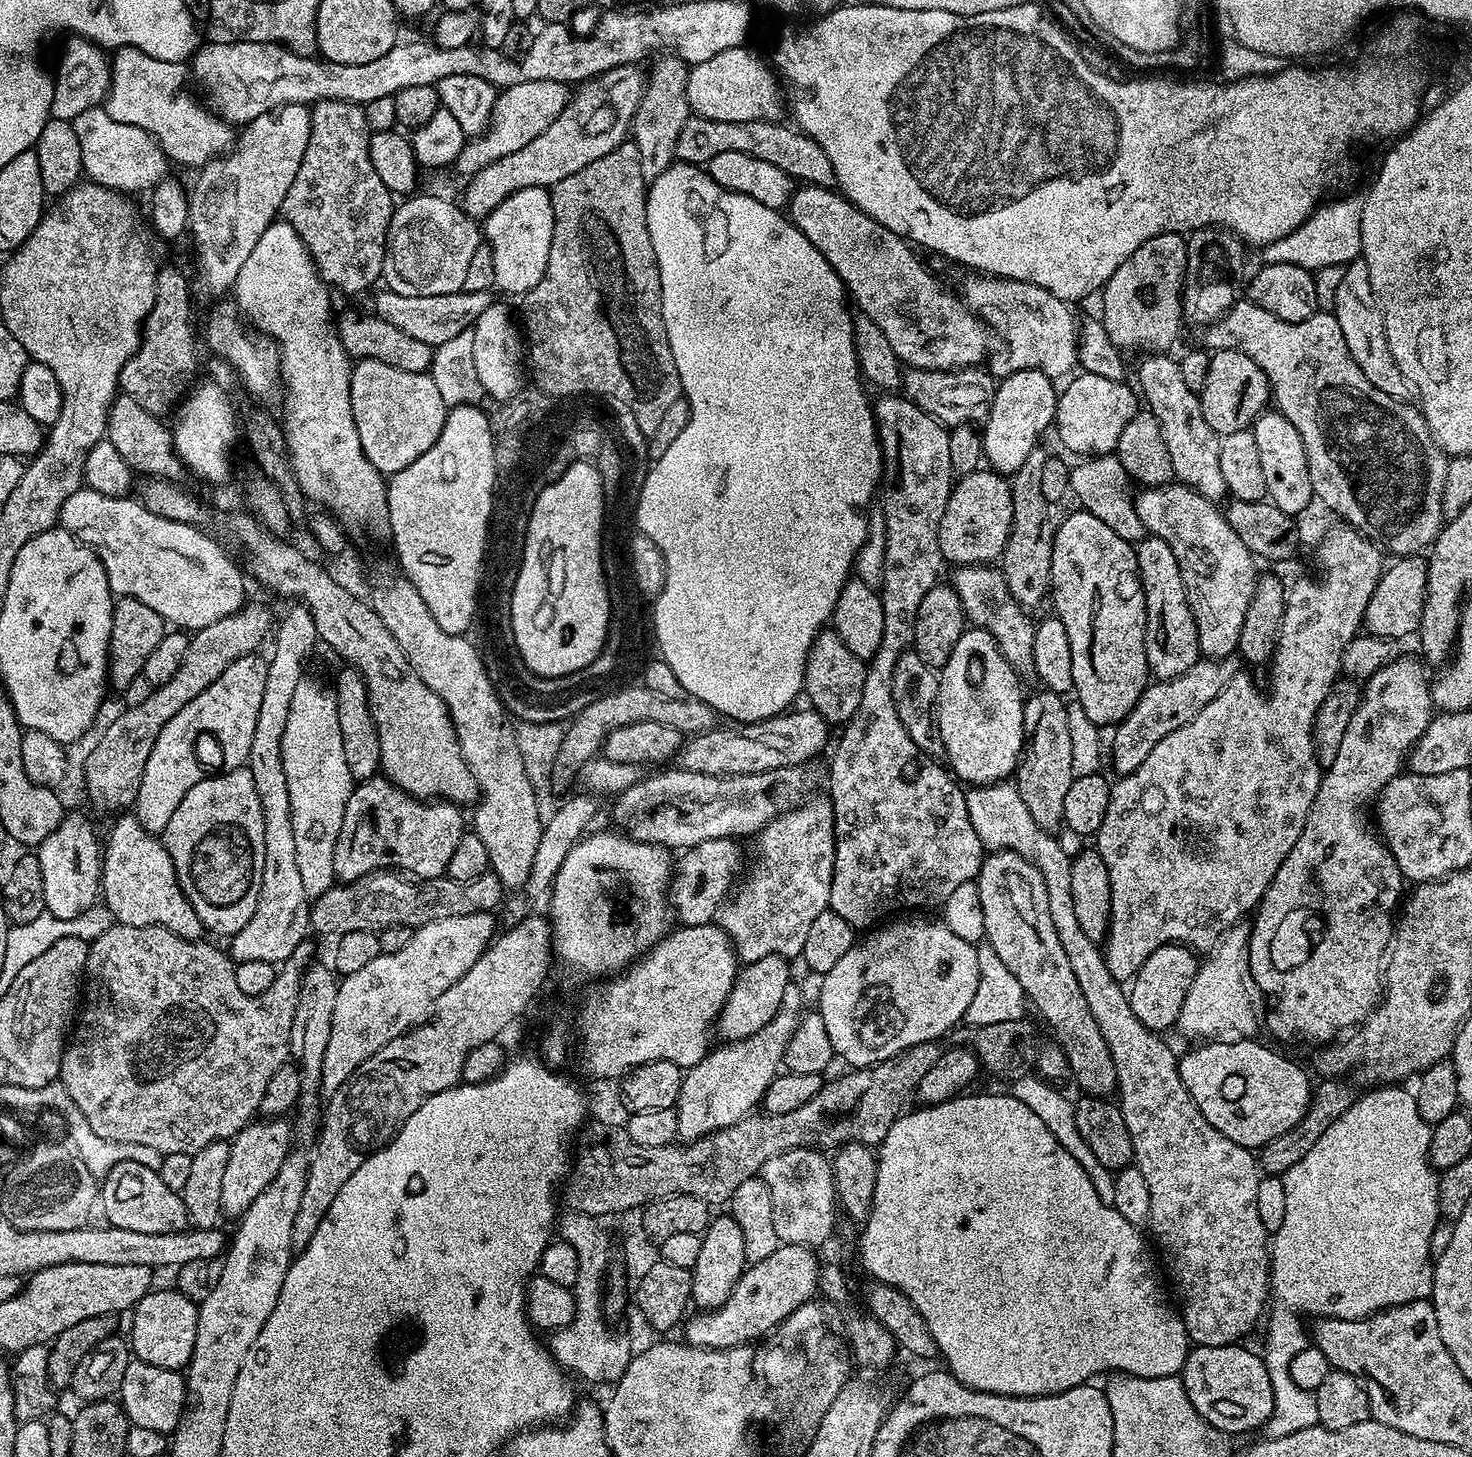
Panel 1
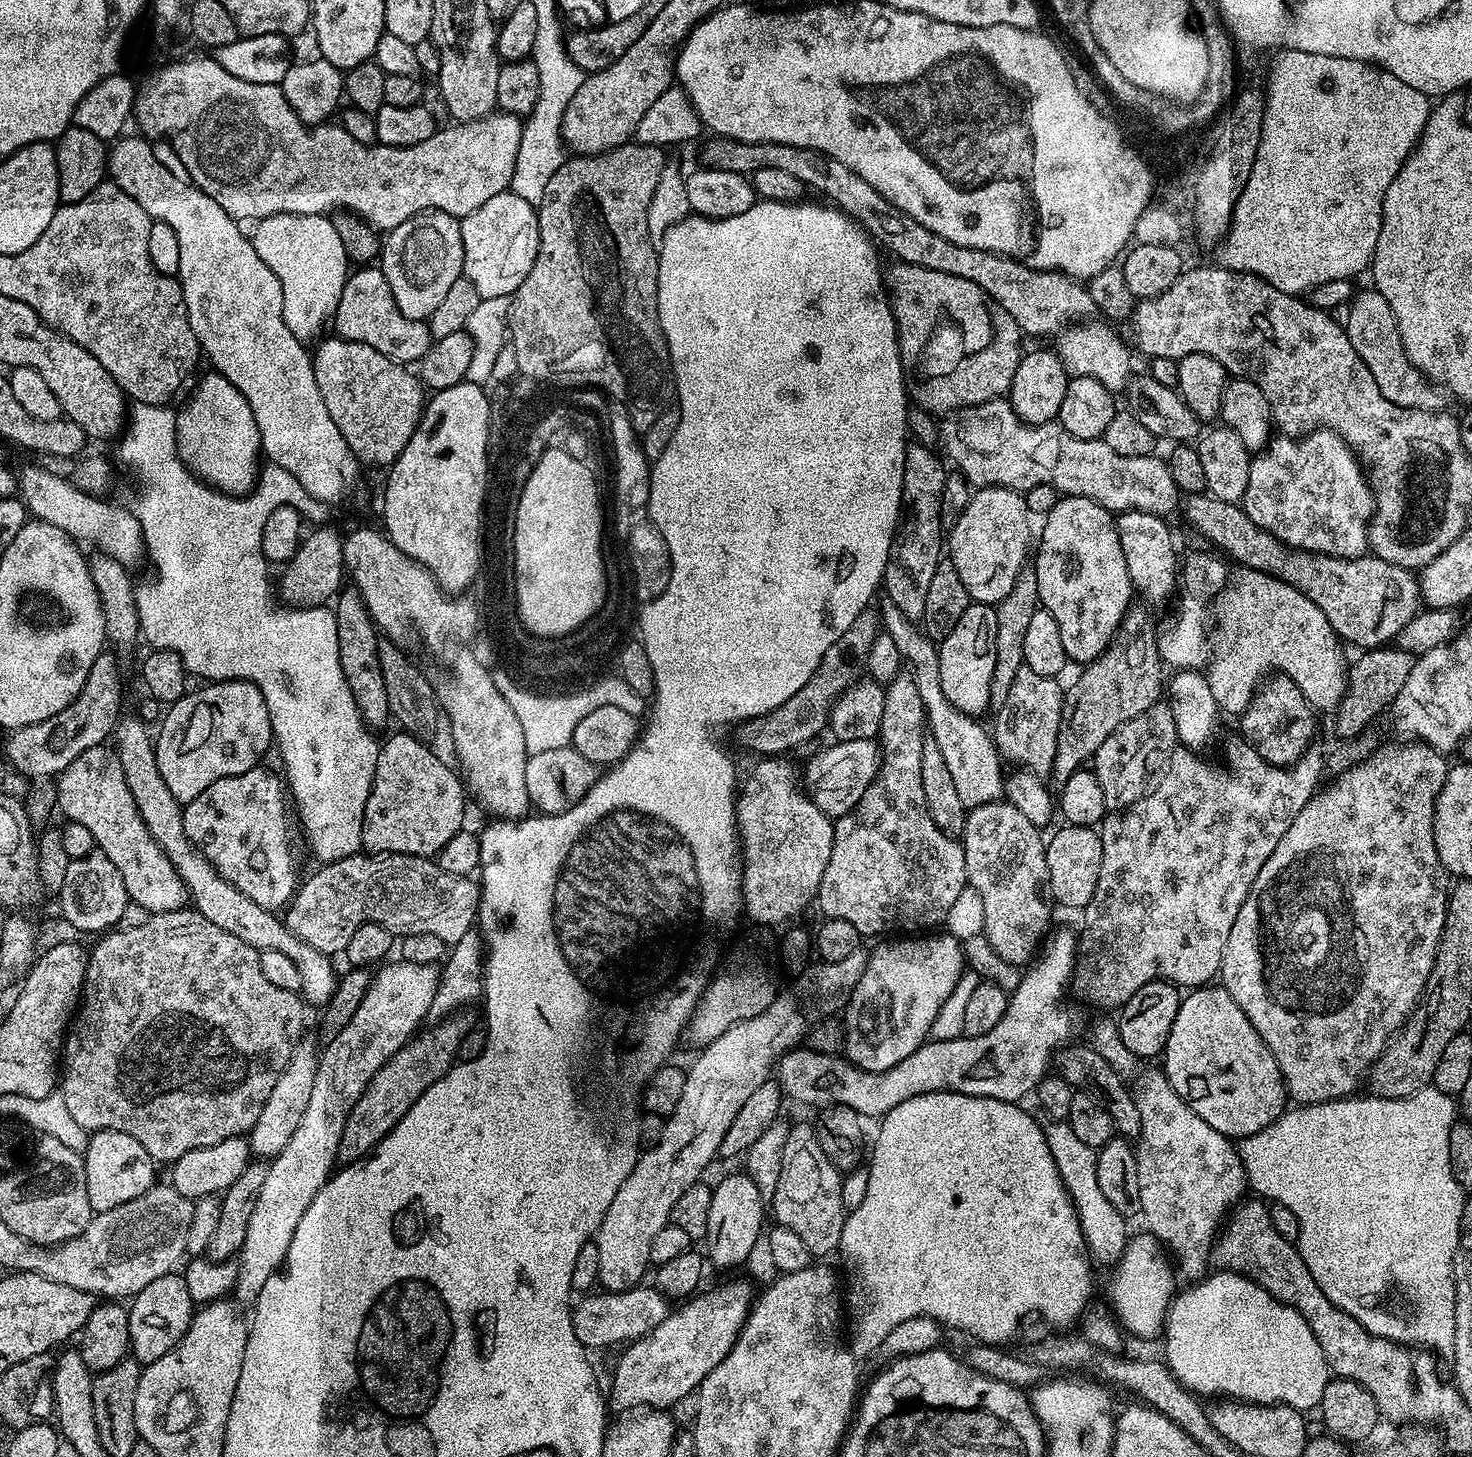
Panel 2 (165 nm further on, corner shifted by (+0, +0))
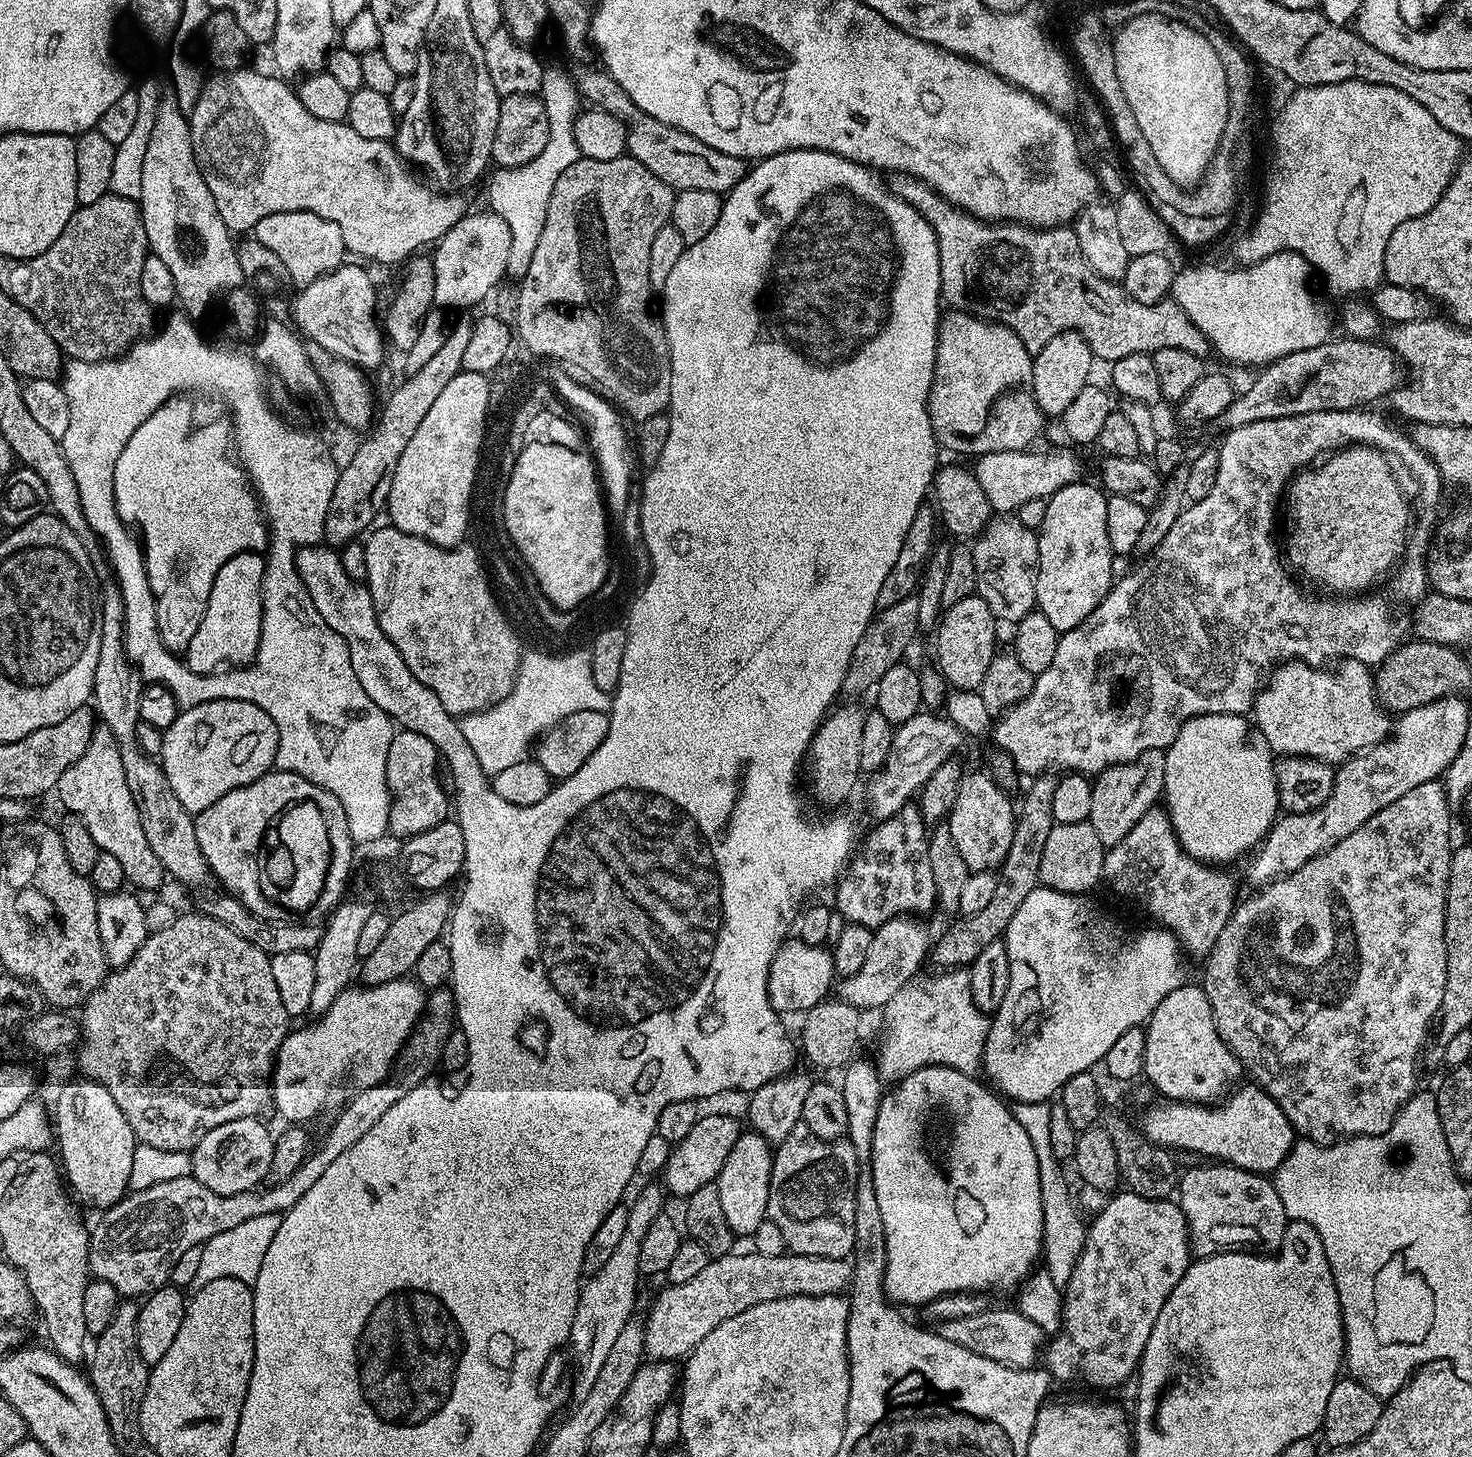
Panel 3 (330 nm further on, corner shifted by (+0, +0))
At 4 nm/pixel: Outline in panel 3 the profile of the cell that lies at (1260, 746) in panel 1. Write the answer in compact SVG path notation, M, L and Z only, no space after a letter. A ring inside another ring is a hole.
M1160 806L1142 814L1134 830L1130 830L1130 834L1122 838L1122 842L1111 845L1105 851L1102 880L1105 885L1108 883L1118 895L1125 896L1126 899L1133 900L1136 904L1141 904L1156 919L1153 921L1159 927L1174 933L1180 942L1181 949L1189 957L1192 955L1207 958L1212 952L1214 942L1218 942L1218 934L1222 934L1226 922L1232 916L1233 908L1238 903L1235 878L1223 867L1203 864L1200 860L1187 856L1174 834L1167 811Z

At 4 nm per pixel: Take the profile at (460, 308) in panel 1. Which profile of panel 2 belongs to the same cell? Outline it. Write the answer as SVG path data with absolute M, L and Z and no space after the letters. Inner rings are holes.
M360 266L349 275L346 286L342 290L342 298L338 298L334 324L335 320L334 332L341 340L366 343L367 346L378 350L379 354L405 366L415 365L421 356L427 354L428 347L434 343L432 332L425 321L406 318L406 314L398 310L394 302L394 294L383 272L376 266Z

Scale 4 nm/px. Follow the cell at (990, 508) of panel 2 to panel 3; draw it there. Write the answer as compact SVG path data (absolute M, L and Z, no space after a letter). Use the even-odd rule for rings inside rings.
M1000 514L989 520L971 545L976 571L976 592L990 606L997 621L1015 622L1036 608L1037 533L1022 526L1015 515Z

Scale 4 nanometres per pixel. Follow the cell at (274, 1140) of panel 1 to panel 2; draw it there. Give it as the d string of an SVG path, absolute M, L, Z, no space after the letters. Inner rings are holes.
M304 1034L293 1044L285 1069L282 1074L278 1074L278 1082L275 1082L274 1090L270 1090L270 1098L266 1098L262 1114L258 1114L258 1122L254 1122L252 1131L247 1133L248 1150L253 1157L271 1161L272 1157L286 1150L290 1134L294 1134L298 1122L302 1122L302 1114L306 1114L306 1102L310 1102L310 1094L314 1091L314 1074L318 1074L320 1065L318 1044L313 1037L312 1040L308 1034Z

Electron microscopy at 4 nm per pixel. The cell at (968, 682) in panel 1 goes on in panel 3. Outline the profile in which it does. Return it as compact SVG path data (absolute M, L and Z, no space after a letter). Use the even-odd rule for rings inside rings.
M978 594L962 598L962 602L954 602L954 606L943 609L939 623L934 629L936 636L934 664L953 689L979 689L982 678L986 678L986 670L990 668L990 662L998 651L996 627L998 627L996 616Z

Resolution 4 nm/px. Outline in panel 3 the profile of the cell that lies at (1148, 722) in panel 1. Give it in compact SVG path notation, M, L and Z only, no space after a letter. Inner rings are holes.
M1146 750L1128 764L1115 764L1092 780L1092 797L1087 823L1094 826L1098 838L1106 846L1122 842L1130 830L1152 808L1157 807L1164 790L1164 752Z

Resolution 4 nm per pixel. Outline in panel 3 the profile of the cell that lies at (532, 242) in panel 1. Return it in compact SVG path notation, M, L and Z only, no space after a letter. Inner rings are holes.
M483 210L484 212L472 212L469 211L465 214L462 219L450 231L444 235L442 241L442 247L444 247L444 252L440 252L437 256L433 255L431 257L432 265L434 266L434 294L436 295L436 304L445 310L453 310L452 308L472 308L475 304L480 304L484 299L491 297L493 295L494 289L501 283L500 279L505 279L508 270L508 259L510 258L510 226L506 226L506 222L502 217L494 211Z

